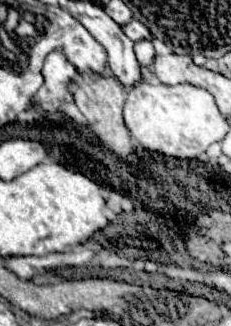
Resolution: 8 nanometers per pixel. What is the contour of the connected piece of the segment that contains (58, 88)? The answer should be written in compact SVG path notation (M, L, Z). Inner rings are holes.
M53 51L47 55L43 65L43 87L35 93L33 101L49 115L59 115L59 105L63 101L71 101L69 79L75 75L75 67L63 57L63 53Z

